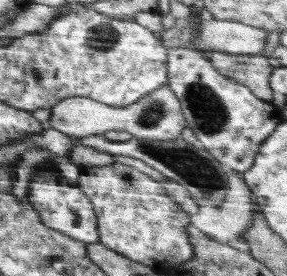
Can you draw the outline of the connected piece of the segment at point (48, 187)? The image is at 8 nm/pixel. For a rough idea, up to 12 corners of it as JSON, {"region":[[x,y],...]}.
{"region":[[60,174],[31,179],[27,199],[45,227],[100,240],[92,202]]}

